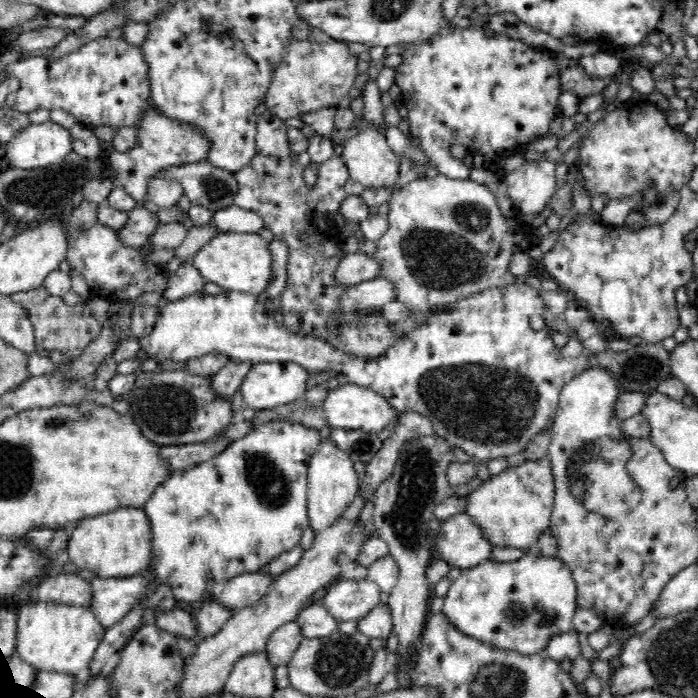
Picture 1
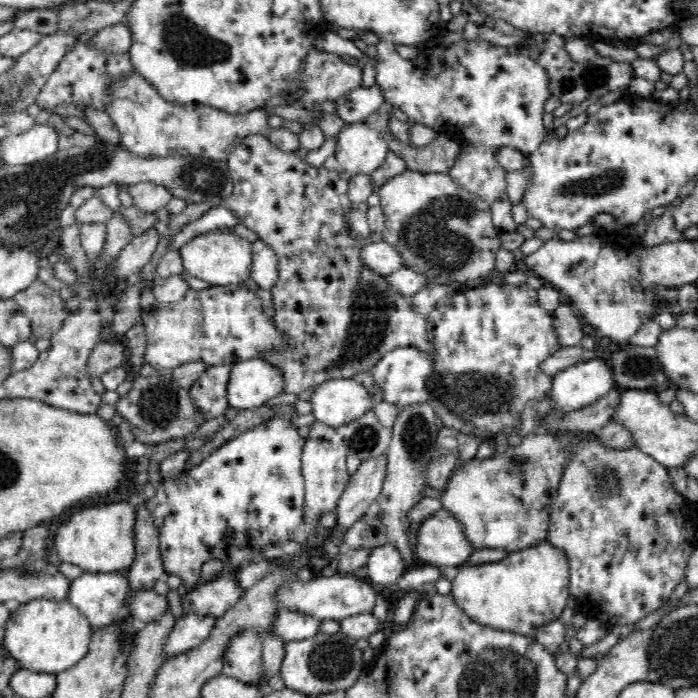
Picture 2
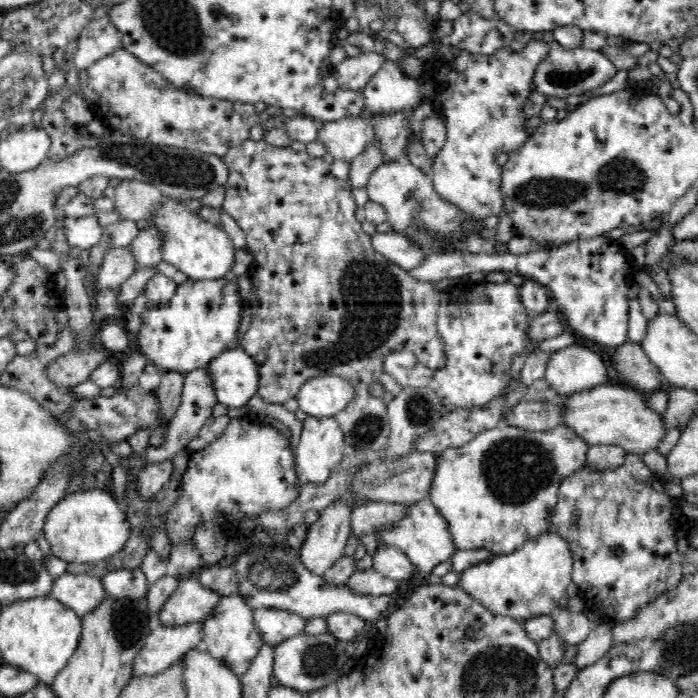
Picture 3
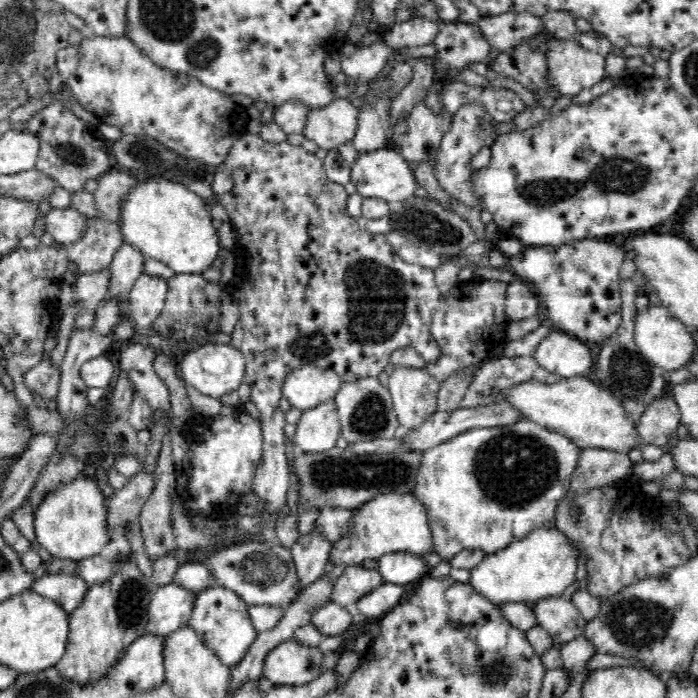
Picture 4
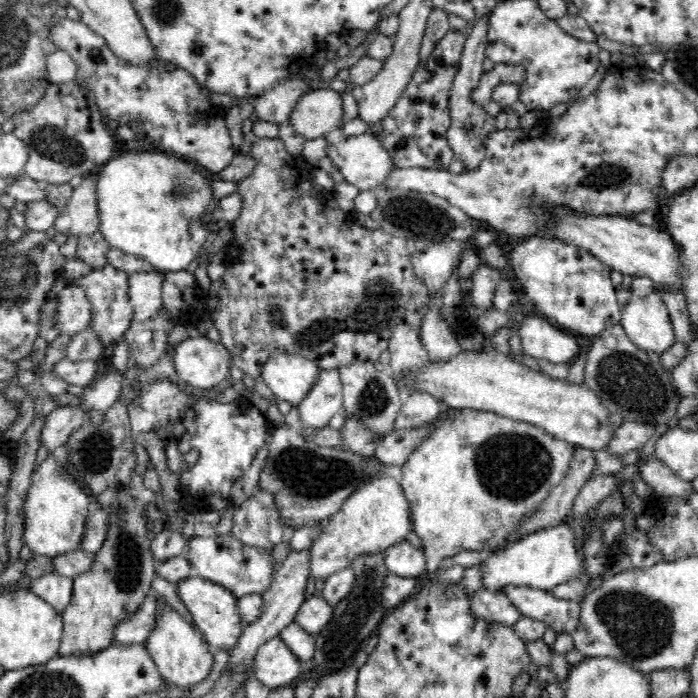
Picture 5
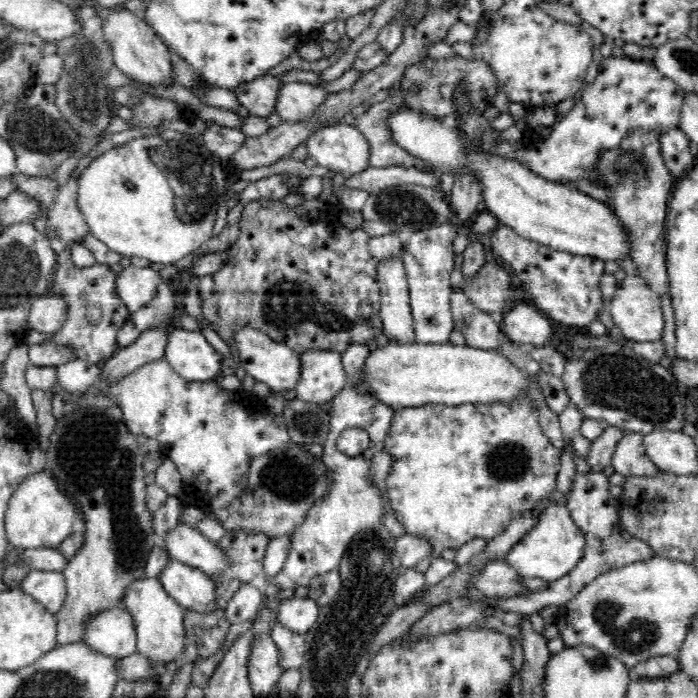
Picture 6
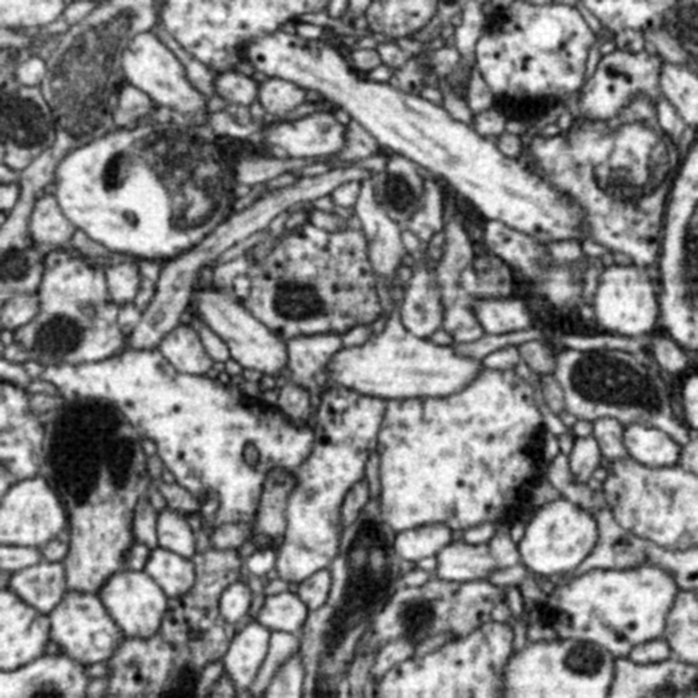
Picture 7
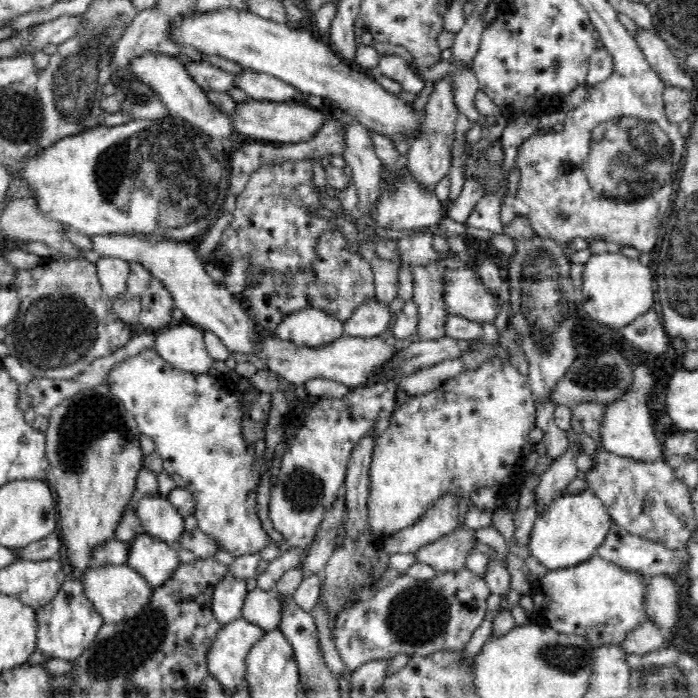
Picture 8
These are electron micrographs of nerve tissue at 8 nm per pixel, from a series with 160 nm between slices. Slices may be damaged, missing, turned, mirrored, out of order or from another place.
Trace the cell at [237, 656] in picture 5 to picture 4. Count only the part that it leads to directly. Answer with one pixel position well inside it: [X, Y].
[311, 553]

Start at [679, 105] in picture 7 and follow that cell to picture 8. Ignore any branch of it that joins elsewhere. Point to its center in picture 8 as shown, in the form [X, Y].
[659, 55]

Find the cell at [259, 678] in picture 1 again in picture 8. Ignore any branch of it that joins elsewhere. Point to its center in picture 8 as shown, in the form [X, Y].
[158, 562]

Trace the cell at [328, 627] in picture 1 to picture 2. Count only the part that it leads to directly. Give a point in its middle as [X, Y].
[291, 626]

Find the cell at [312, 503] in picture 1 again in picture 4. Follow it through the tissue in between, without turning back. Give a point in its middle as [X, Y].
[319, 429]

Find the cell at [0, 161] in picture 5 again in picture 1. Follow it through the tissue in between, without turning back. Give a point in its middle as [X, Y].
[44, 144]

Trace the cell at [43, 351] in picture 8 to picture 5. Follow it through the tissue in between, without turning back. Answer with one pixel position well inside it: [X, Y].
[108, 291]

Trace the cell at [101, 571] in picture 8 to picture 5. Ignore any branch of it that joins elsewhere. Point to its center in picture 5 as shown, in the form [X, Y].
[183, 658]

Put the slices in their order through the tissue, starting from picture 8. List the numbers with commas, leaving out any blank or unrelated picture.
8, 7, 6, 5, 4, 3, 2, 1

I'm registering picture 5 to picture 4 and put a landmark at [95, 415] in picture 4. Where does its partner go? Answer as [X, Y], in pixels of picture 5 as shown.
[95, 415]

